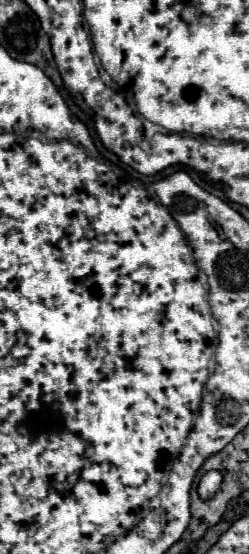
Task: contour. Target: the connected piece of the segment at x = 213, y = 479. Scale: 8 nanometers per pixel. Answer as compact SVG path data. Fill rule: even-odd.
M218 470L206 472L206 474L200 478L200 484L198 484L198 494L200 494L200 498L204 498L204 500L212 498L212 496L218 492L220 482L222 482L222 474L220 474Z

